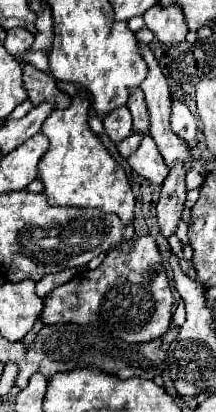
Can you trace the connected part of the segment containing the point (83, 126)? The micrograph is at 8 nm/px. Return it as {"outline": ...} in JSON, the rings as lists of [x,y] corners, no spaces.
{"outline":[[[73,97],[67,109],[55,109],[43,123],[43,133],[49,137],[49,149],[39,161],[39,181],[51,205],[71,205],[81,209],[101,209],[115,213],[125,225],[133,223],[135,197],[123,167],[105,151],[101,139],[89,129],[87,123],[89,101]]]}

